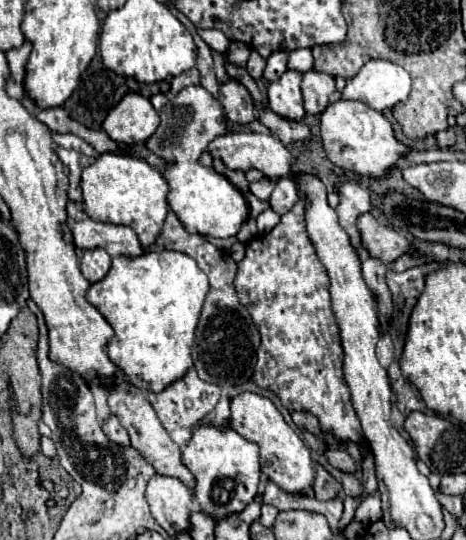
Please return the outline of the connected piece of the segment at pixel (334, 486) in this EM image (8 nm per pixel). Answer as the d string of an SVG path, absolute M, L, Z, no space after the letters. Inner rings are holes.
M316 465L316 481L314 481L316 499L320 499L320 501L334 499L334 497L338 497L340 489L342 489L342 485L322 465Z

